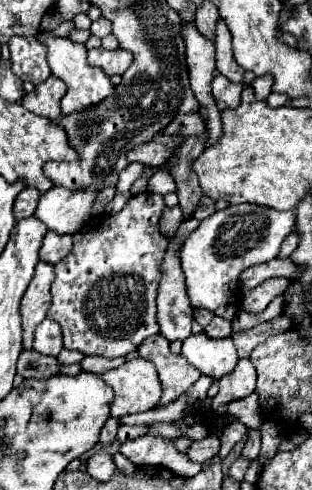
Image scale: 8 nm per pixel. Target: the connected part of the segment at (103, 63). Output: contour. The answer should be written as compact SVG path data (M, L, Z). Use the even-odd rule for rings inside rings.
M98 47L98 49L88 49L88 63L100 67L108 77L112 77L112 75L122 75L130 67L132 55L126 49L108 51L104 47Z

